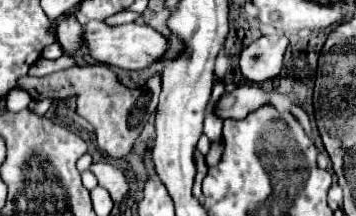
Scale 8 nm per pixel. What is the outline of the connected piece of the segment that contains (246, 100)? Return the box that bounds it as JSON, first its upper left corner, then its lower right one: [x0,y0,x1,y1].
[214,86,270,118]

